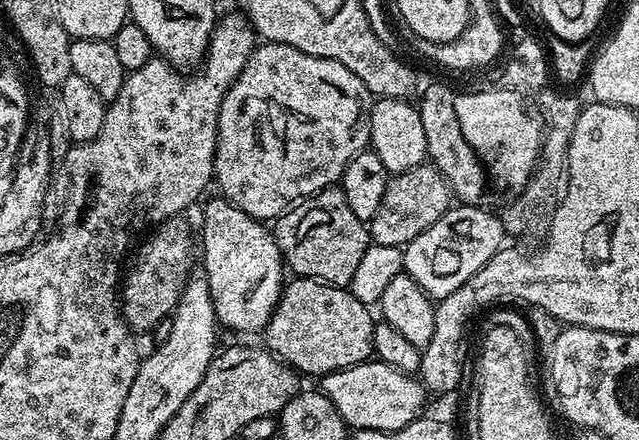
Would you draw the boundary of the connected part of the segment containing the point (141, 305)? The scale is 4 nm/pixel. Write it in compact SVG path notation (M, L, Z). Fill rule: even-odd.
M185 217L165 218L157 223L150 234L133 251L128 269L120 282L120 309L122 317L131 331L153 331L173 315L174 306L182 294L183 285L188 277L186 270L186 241L190 238L190 226Z

